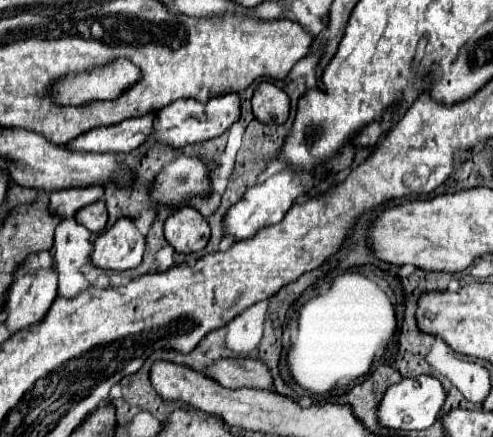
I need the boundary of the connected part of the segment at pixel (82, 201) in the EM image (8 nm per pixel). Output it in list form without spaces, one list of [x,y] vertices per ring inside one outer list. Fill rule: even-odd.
[[[95,183],[89,187],[79,187],[79,189],[63,189],[63,191],[55,191],[51,193],[51,205],[49,209],[63,217],[63,219],[71,219],[79,209],[99,201],[103,197],[105,185],[103,183]]]

